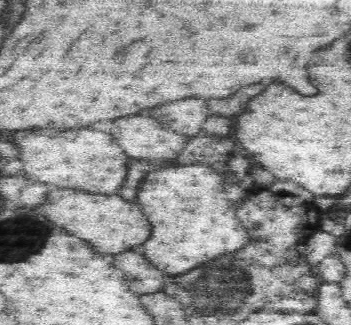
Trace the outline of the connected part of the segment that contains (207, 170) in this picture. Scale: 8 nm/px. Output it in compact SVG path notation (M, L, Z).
M161 162L143 176L137 190L137 204L143 206L151 226L149 240L139 246L139 252L163 273L179 274L201 265L207 258L246 248L251 244L250 232L241 228L242 222L229 195L230 190L222 178L207 164Z

